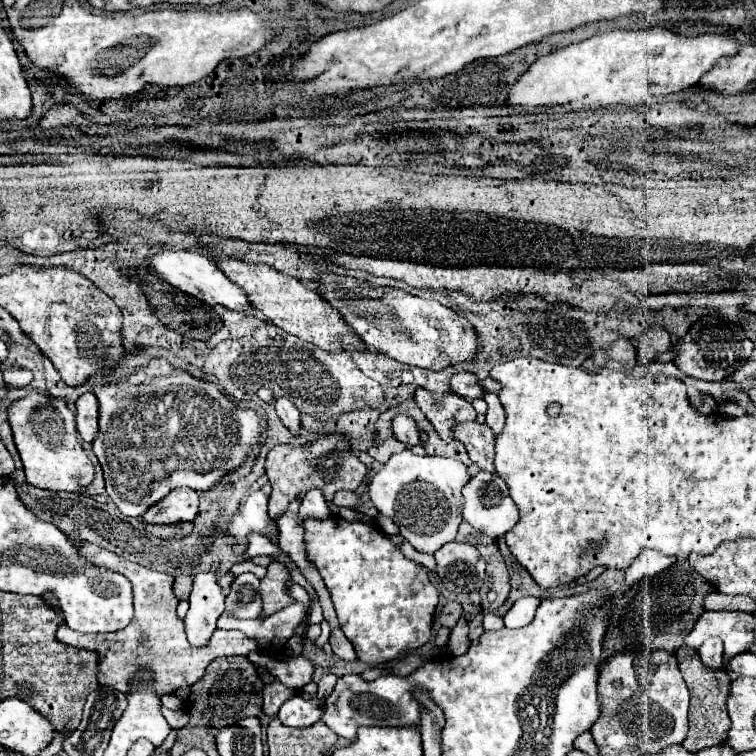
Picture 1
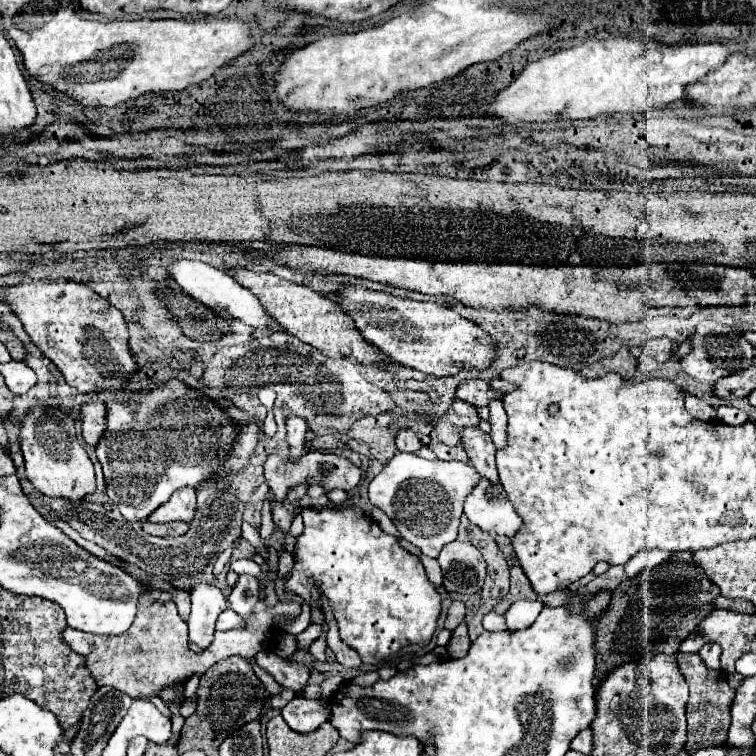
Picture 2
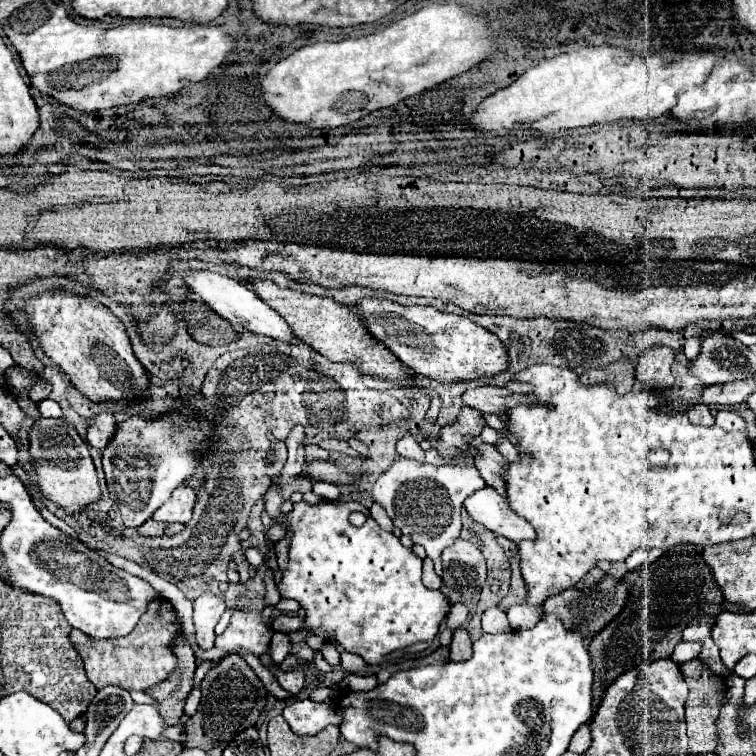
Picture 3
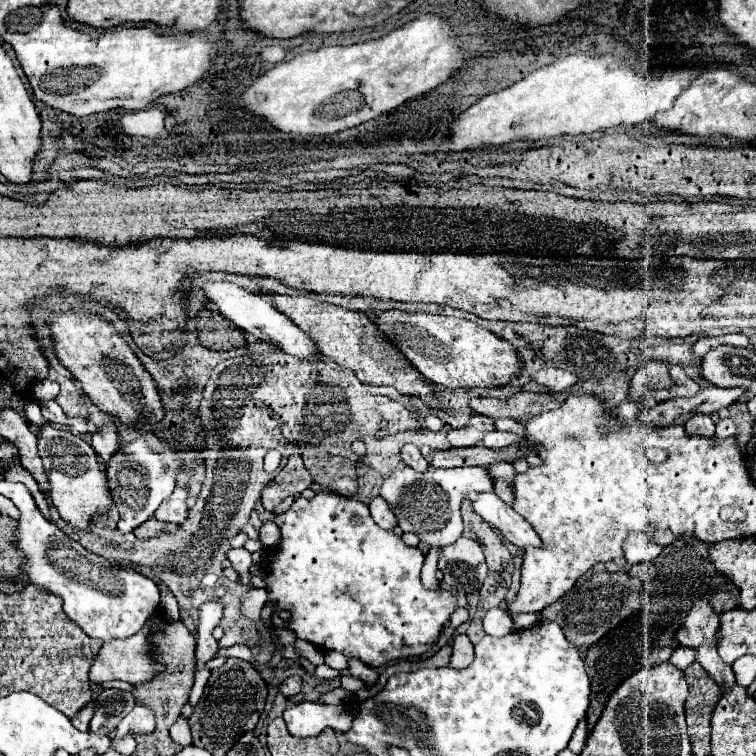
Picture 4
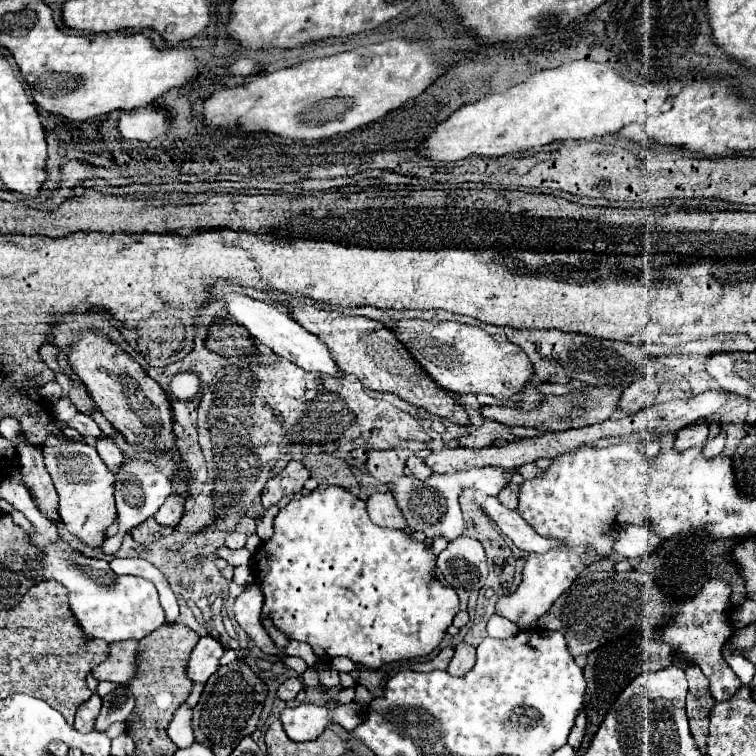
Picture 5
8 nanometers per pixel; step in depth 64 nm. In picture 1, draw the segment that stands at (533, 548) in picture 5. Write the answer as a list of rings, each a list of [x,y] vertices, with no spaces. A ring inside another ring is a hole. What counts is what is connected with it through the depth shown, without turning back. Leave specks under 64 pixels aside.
[[[476,472],[470,476],[468,484],[464,486],[464,512],[462,518],[476,528],[478,532],[492,536],[492,538],[500,538],[504,536],[516,522],[518,522],[518,508],[512,502],[508,488],[504,484],[504,480],[498,474],[492,472]]]

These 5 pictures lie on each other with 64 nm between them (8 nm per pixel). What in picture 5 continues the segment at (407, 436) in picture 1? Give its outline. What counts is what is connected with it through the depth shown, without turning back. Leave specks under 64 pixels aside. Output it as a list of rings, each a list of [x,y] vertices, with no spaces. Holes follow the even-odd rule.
[[[410,452],[410,456],[406,458],[406,466],[416,478],[428,478],[432,474],[432,470],[428,466],[424,466],[424,460],[416,452]]]

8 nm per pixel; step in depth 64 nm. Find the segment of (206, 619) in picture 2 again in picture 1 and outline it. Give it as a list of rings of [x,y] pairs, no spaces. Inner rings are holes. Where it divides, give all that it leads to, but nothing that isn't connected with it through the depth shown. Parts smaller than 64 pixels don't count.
[[[216,560],[208,570],[196,574],[190,592],[190,610],[184,618],[188,642],[192,646],[204,646],[212,632],[216,630],[216,620],[224,612],[224,596],[216,584],[216,572],[220,570],[220,560]]]

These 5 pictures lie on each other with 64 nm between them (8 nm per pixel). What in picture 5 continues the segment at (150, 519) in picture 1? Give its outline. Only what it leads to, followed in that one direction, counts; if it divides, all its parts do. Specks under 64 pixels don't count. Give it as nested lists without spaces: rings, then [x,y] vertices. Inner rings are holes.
[[[170,494],[154,518],[164,526],[176,526],[182,514],[184,514],[184,498],[180,494]]]

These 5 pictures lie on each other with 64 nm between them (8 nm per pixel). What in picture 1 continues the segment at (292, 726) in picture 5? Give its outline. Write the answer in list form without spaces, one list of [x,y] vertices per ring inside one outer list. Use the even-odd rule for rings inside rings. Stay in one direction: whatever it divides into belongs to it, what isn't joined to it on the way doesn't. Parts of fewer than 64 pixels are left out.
[[[294,696],[290,700],[286,700],[282,706],[280,706],[280,712],[278,712],[278,720],[284,722],[286,726],[310,726],[314,722],[320,720],[322,716],[322,704],[320,700],[306,700],[302,696]]]

